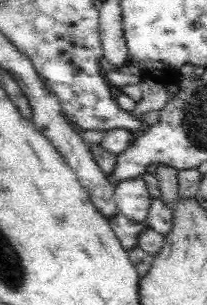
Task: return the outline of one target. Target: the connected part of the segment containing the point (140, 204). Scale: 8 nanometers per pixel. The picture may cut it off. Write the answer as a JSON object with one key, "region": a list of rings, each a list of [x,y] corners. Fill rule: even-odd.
{"region":[[[140,176],[116,182],[114,203],[118,212],[129,220],[144,222],[147,218],[149,200],[150,192]]]}

